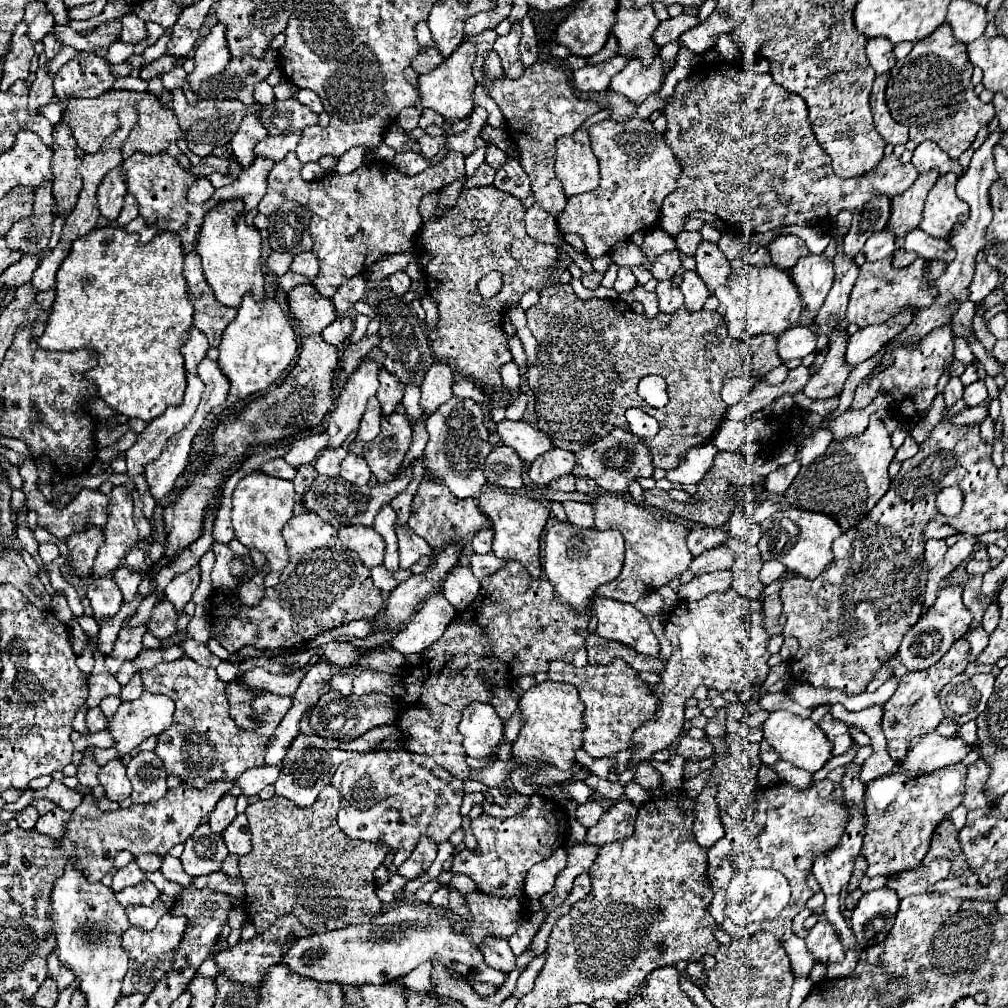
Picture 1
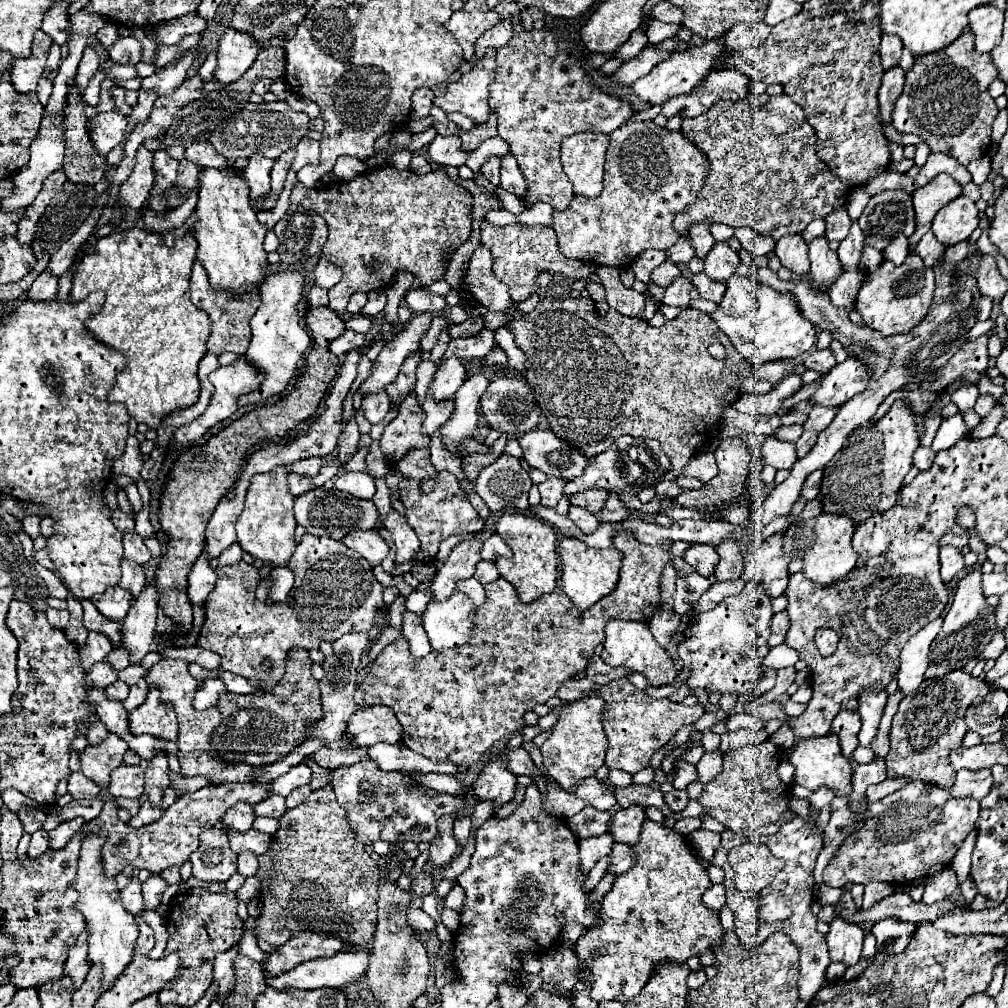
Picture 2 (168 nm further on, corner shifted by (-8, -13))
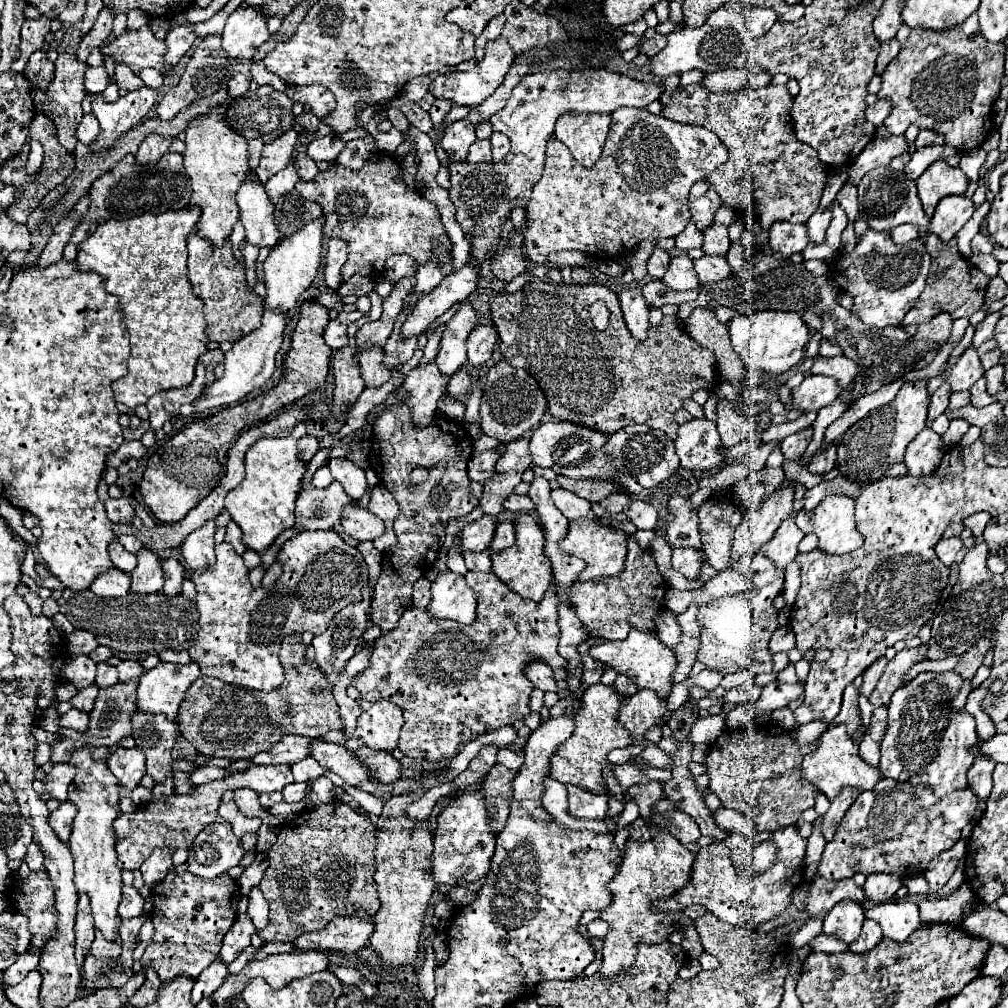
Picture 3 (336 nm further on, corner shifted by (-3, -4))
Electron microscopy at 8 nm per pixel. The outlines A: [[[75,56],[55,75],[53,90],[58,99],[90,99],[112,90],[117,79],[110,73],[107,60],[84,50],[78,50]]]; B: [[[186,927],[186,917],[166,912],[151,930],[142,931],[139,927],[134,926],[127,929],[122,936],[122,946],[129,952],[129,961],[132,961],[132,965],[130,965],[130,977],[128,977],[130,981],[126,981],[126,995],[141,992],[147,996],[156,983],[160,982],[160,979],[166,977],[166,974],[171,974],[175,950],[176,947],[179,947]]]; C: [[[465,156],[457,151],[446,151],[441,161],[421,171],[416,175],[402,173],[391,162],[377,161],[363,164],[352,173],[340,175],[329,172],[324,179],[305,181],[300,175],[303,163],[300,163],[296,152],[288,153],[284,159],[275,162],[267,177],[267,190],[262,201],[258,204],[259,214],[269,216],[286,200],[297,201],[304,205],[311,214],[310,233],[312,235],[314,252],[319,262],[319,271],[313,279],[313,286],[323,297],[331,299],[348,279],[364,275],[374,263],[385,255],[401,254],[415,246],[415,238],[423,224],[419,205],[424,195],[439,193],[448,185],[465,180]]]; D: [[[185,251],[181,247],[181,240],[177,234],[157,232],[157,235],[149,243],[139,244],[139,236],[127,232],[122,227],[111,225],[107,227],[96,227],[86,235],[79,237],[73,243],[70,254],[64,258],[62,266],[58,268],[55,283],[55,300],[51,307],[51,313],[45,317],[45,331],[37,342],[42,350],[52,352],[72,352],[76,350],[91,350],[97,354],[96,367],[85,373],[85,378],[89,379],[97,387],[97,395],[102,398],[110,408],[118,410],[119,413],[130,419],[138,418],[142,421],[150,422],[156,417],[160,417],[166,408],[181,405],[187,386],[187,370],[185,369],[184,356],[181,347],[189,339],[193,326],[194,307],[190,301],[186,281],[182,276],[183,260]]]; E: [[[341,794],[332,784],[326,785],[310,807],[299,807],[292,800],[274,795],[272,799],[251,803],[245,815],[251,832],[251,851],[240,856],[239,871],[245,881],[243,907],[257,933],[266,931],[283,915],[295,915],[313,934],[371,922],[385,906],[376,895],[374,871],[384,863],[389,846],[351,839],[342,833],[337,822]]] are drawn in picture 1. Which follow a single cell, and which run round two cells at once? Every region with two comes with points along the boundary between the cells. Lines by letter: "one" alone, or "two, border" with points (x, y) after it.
A: one
B: one
C: one
D: one
E: one

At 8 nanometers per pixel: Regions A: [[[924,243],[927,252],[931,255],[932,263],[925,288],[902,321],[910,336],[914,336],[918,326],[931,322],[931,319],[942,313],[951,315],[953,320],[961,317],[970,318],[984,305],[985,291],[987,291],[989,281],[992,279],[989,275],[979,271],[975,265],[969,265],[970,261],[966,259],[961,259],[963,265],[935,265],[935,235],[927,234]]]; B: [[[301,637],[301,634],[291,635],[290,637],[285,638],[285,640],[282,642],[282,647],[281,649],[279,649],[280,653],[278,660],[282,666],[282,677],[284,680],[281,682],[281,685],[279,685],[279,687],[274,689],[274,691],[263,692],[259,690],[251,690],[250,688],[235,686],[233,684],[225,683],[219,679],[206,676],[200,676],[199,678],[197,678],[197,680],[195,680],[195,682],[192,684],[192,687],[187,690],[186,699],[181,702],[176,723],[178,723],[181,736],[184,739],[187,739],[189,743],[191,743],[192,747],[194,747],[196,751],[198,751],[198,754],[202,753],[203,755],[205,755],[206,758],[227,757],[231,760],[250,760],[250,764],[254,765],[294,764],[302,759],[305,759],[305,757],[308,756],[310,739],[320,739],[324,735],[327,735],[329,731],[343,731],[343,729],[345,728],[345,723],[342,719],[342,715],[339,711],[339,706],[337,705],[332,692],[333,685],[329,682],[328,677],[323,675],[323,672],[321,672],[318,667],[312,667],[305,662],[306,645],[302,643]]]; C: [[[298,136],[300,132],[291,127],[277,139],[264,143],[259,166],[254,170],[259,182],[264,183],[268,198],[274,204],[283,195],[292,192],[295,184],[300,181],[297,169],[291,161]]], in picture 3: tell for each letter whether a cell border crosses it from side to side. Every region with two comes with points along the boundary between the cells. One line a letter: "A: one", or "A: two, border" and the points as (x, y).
A: one
B: two, border (310, 738), (300, 734), (285, 734), (267, 750), (257, 752), (249, 759)
C: two, border (291, 164), (273, 174), (264, 183)

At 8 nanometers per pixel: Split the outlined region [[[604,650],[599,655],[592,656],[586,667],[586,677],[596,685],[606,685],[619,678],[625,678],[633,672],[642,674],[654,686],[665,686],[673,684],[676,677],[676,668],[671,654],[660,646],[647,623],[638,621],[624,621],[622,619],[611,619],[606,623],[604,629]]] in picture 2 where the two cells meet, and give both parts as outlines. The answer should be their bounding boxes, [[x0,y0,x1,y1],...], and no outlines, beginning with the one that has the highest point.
[[600,619,677,687],[585,655,633,685]]

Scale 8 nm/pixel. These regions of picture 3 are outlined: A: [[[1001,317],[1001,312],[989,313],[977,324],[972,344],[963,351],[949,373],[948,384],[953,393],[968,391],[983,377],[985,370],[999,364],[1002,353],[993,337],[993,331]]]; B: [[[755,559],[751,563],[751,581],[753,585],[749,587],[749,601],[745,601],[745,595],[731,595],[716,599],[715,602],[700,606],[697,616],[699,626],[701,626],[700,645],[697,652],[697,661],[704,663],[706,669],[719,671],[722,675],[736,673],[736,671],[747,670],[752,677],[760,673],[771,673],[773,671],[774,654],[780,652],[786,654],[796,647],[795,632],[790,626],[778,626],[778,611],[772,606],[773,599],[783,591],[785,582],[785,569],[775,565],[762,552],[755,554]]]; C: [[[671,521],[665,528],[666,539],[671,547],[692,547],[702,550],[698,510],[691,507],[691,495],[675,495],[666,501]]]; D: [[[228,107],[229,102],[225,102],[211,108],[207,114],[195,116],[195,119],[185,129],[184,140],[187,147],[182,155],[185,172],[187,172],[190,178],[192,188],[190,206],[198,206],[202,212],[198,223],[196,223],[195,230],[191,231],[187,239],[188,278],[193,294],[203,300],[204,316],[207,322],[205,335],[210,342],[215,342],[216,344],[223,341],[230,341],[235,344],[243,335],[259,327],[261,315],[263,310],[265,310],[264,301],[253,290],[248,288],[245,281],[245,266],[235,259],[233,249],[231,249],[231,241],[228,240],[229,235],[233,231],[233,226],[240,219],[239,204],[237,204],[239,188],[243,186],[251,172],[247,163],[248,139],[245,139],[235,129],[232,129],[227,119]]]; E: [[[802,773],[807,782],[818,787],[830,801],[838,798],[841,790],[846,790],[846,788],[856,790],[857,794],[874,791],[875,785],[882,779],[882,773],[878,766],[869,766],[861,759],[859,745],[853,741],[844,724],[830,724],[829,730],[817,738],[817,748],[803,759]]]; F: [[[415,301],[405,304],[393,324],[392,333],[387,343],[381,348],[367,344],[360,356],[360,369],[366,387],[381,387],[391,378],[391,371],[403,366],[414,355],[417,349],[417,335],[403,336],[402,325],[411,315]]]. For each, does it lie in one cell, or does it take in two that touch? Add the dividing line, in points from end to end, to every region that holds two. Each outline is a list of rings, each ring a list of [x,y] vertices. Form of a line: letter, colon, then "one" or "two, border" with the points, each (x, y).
A: two, border (972, 343), (978, 357), (984, 370)
B: two, border (778, 626), (770, 636), (767, 645), (773, 654)
C: one
D: two, border (195, 229), (201, 236), (215, 245), (221, 245), (227, 240)
E: one
F: two, border (382, 347), (383, 361), (391, 370)

